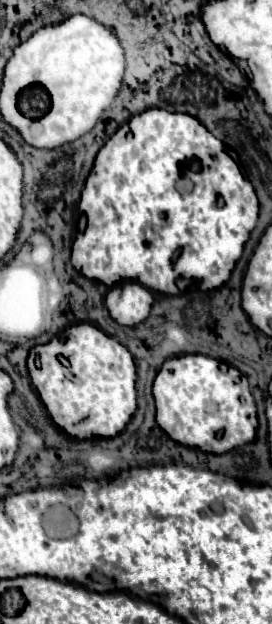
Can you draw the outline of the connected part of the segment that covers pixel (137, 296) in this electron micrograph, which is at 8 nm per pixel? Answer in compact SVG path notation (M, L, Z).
M122 282L110 288L106 294L106 308L122 326L136 326L144 322L150 314L152 294L138 282Z

